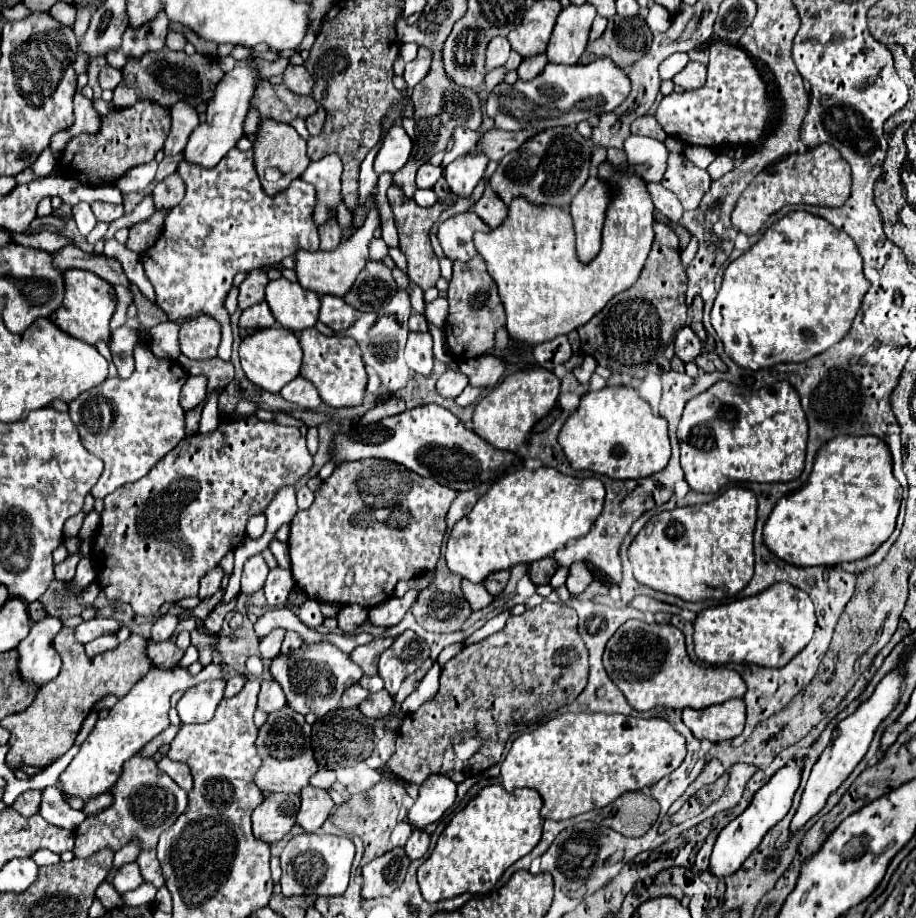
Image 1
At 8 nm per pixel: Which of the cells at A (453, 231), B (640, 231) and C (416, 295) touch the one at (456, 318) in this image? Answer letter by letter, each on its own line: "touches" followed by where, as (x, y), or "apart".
A: touches (466, 261)
B: touches (496, 286)
C: apart

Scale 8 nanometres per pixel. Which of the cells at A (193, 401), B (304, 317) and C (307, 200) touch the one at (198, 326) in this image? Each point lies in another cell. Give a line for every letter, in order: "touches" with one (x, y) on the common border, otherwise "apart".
A: apart
B: apart
C: touches (214, 320)

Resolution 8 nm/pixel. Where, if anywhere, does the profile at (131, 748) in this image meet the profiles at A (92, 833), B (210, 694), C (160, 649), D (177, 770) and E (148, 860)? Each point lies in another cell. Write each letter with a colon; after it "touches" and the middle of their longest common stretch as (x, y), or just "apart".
A: touches (121, 770)
B: touches (204, 681)
C: touches (164, 669)
D: apart
E: apart

